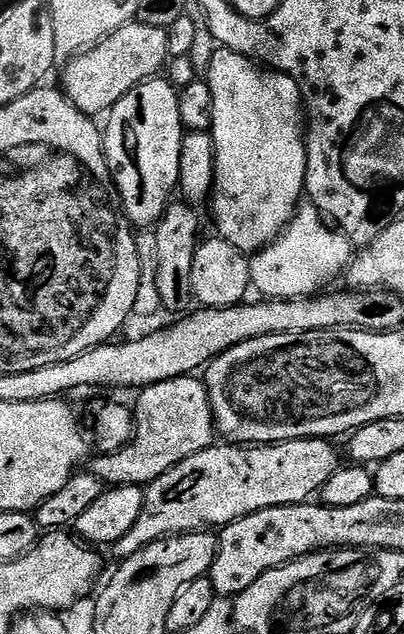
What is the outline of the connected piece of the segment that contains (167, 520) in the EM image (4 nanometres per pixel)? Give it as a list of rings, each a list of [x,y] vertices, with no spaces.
[[[295,438],[289,442],[271,444],[213,444],[207,450],[182,460],[174,468],[158,476],[158,480],[148,483],[144,490],[142,516],[138,516],[138,524],[134,524],[134,528],[130,528],[130,532],[114,544],[117,559],[134,556],[134,552],[146,548],[159,538],[185,532],[200,532],[205,528],[223,528],[229,522],[245,518],[259,510],[307,503],[311,494],[312,497],[319,495],[326,480],[330,480],[330,476],[341,465],[342,459],[336,455],[332,444],[327,438]]]

